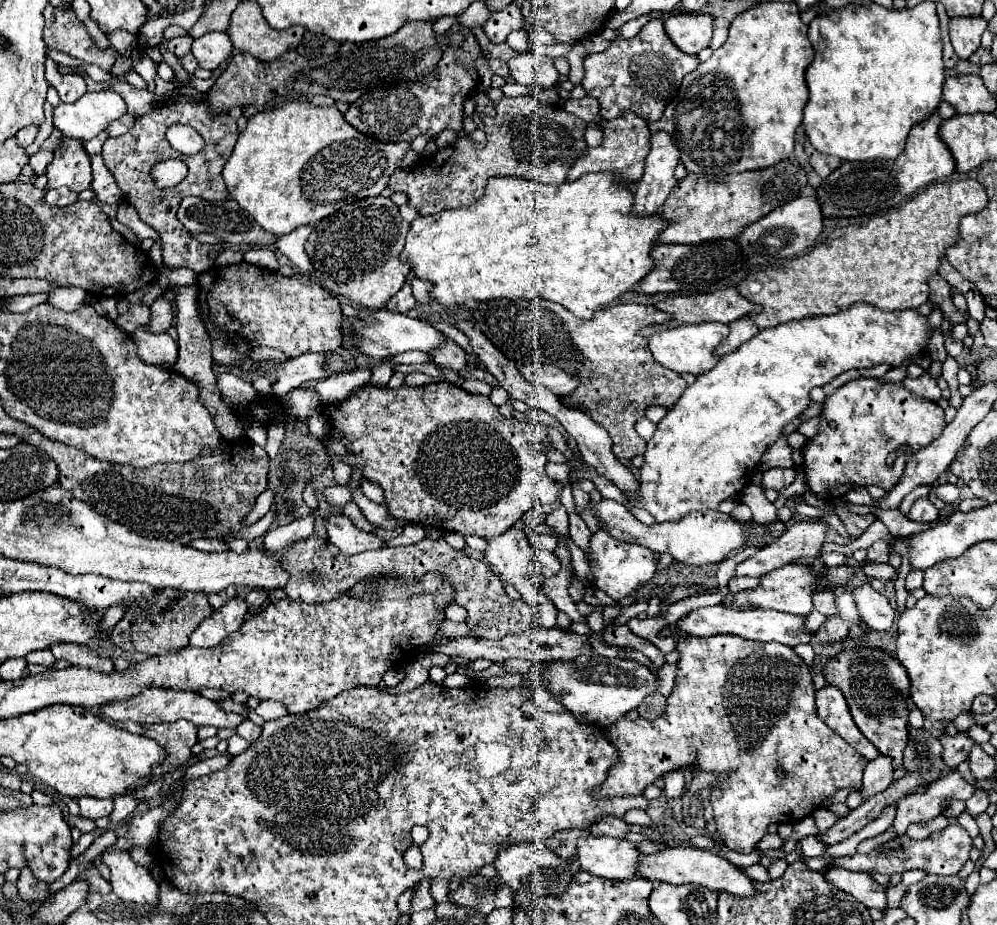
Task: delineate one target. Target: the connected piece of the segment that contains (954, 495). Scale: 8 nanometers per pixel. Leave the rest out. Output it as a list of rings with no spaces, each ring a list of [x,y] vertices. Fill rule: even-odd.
[[[945,483],[937,489],[937,497],[943,501],[943,503],[955,503],[959,499],[959,489],[957,485],[951,485],[951,483]]]

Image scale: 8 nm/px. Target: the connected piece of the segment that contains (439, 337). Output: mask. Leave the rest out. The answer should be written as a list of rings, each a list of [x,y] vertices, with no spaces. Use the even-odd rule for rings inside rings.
[[[385,309],[373,313],[373,317],[357,319],[353,323],[353,329],[357,329],[357,331],[353,331],[355,333],[355,347],[373,359],[391,357],[391,355],[397,355],[403,351],[431,353],[433,349],[439,349],[447,341],[447,337],[439,329],[429,325],[427,321],[413,319],[413,317],[401,315],[401,313],[389,313]]]

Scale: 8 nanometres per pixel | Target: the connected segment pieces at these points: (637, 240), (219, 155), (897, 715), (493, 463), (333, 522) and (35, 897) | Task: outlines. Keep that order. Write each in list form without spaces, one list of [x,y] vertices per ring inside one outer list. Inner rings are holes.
[[[587,173],[581,175],[577,181],[561,183],[561,185],[543,185],[539,181],[529,181],[529,179],[509,179],[509,177],[493,177],[487,181],[485,193],[479,201],[467,207],[457,207],[457,209],[447,209],[435,215],[427,217],[417,217],[411,223],[411,229],[407,233],[407,243],[405,249],[401,251],[401,259],[411,265],[411,271],[415,273],[417,279],[425,279],[433,283],[431,297],[437,299],[443,307],[457,307],[465,305],[467,301],[491,301],[491,299],[547,299],[563,305],[569,309],[573,315],[579,319],[591,319],[593,313],[599,307],[609,305],[613,299],[623,295],[625,291],[633,289],[649,271],[651,271],[651,249],[657,241],[657,235],[663,231],[667,225],[659,215],[655,217],[633,217],[631,215],[631,205],[633,205],[633,191],[629,187],[619,187],[619,181],[611,173]]]
[[[183,97],[179,99],[165,99],[161,103],[155,103],[153,109],[149,113],[145,113],[143,117],[135,119],[135,125],[129,133],[119,135],[119,137],[109,137],[103,145],[103,161],[107,165],[107,169],[113,173],[119,189],[123,191],[123,195],[127,197],[127,201],[139,211],[139,217],[151,225],[153,229],[157,229],[161,241],[163,241],[163,265],[165,267],[189,267],[193,269],[197,275],[201,271],[209,271],[211,269],[211,261],[209,261],[209,251],[213,249],[211,245],[203,245],[199,243],[177,219],[177,209],[183,197],[187,195],[197,195],[209,201],[223,201],[227,199],[227,187],[221,179],[221,169],[227,163],[233,145],[237,141],[239,129],[235,119],[223,111],[219,115],[211,115],[209,107],[203,101],[187,101]],[[173,123],[183,123],[193,127],[203,139],[205,139],[205,147],[191,157],[185,157],[181,153],[177,153],[167,137],[165,131],[173,125]],[[177,157],[181,161],[185,161],[185,165],[189,167],[187,177],[169,189],[159,189],[151,177],[151,169],[165,161]]]
[[[863,645],[843,649],[839,655],[827,659],[821,665],[821,673],[827,685],[833,685],[843,693],[861,733],[879,749],[879,753],[893,757],[895,769],[903,767],[903,749],[909,741],[909,707],[903,699],[903,693],[911,689],[907,669],[887,651]]]
[[[429,383],[423,387],[359,387],[347,401],[327,405],[331,427],[339,429],[347,445],[345,463],[361,465],[363,477],[381,485],[389,517],[407,523],[443,527],[465,535],[491,539],[505,533],[535,503],[553,503],[559,487],[545,475],[545,447],[533,449],[533,443],[547,443],[547,429],[539,423],[525,423],[501,417],[499,409],[485,395],[471,395],[453,383]]]
[[[329,515],[325,519],[327,535],[333,545],[337,545],[345,555],[355,555],[371,549],[385,547],[385,541],[375,533],[359,531],[345,515]]]
[[[25,865],[21,869],[21,875],[17,879],[17,889],[19,889],[19,897],[29,901],[29,903],[39,903],[43,905],[49,899],[49,883],[43,883],[39,879],[35,879],[33,871]]]

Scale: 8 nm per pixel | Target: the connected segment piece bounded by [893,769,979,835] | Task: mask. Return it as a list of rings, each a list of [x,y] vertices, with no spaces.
[[[955,769],[941,779],[929,783],[923,793],[911,793],[897,805],[897,817],[895,817],[895,831],[897,835],[903,835],[911,823],[919,823],[921,819],[933,819],[941,815],[943,801],[949,799],[961,799],[967,801],[979,785],[975,781],[967,781],[961,777],[961,773]]]

